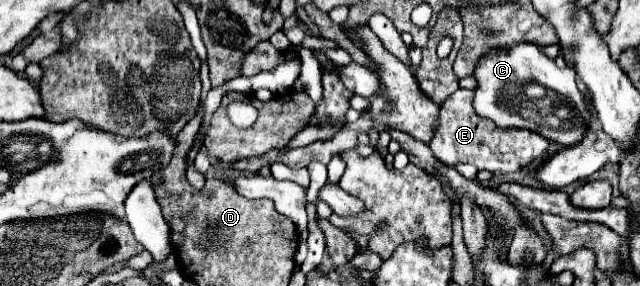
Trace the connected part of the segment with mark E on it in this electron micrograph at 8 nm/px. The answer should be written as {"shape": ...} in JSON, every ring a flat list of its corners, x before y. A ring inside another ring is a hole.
{"shape":[[458,89,440,105,438,123,434,125,434,135,428,143,438,161,448,167,462,161,474,163,478,169,486,169,492,173,514,173,546,153,550,143,538,133,532,133,528,129,498,129,492,121,476,117,472,109,472,97,474,91]]}

